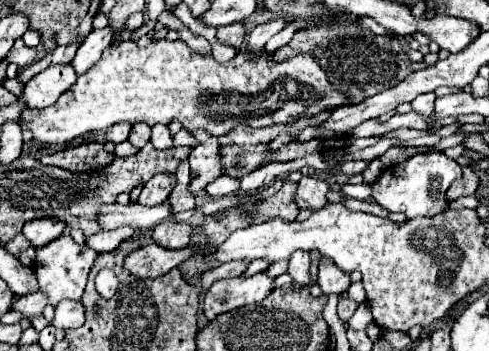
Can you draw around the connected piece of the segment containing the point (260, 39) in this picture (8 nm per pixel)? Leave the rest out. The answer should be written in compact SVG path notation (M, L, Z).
M278 17L278 19L272 19L272 21L264 23L264 25L254 27L252 33L248 35L248 51L250 51L250 53L260 53L260 51L264 51L266 41L268 41L272 35L276 35L278 31L282 31L282 29L286 27L286 23L288 23L288 21L284 21L284 17Z

